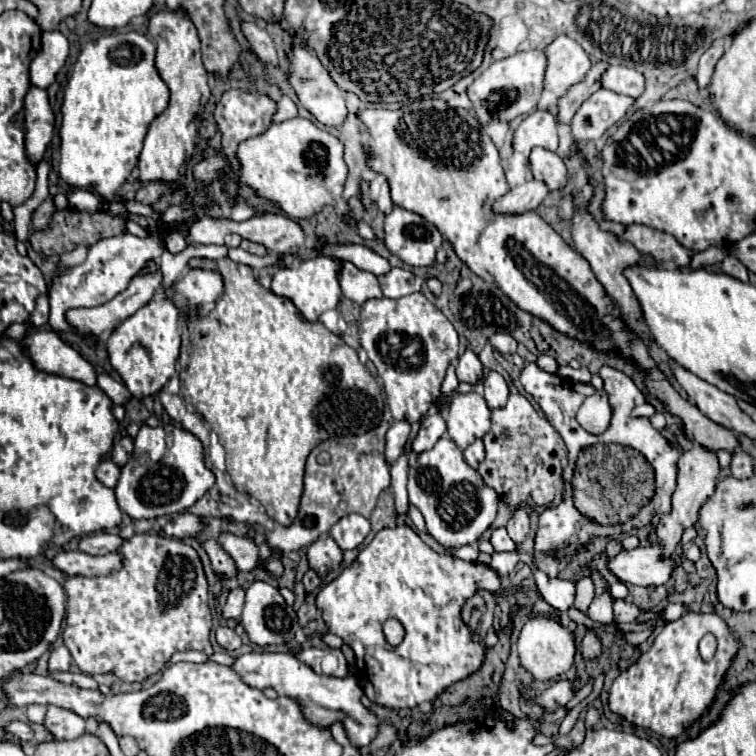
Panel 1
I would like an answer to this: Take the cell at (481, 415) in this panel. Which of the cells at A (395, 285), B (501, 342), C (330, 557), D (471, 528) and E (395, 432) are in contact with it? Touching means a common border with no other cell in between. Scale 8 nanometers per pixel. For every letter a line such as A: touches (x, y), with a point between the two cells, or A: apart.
A: apart
B: apart
C: apart
D: touches (454, 442)
E: apart

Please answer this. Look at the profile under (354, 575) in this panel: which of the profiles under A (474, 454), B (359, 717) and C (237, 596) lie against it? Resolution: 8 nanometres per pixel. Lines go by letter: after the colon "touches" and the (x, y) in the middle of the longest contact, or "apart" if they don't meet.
A: apart
B: touches (359, 684)
C: apart

